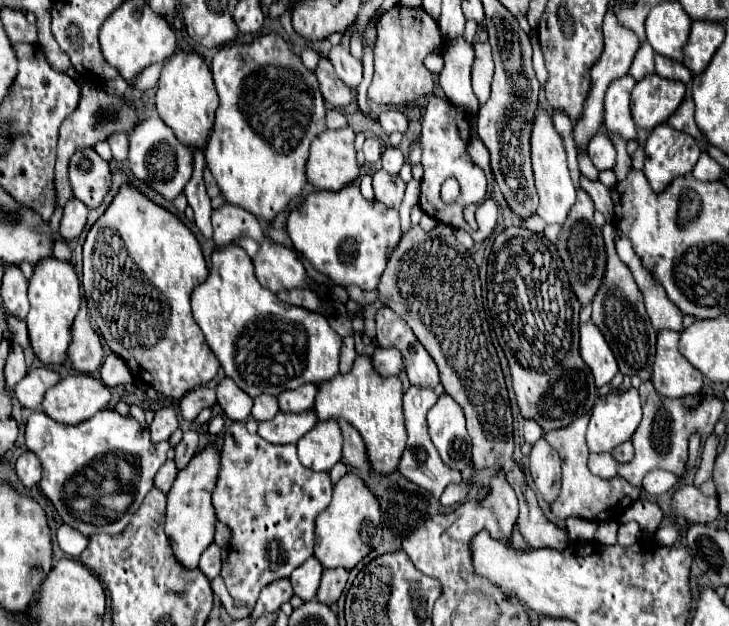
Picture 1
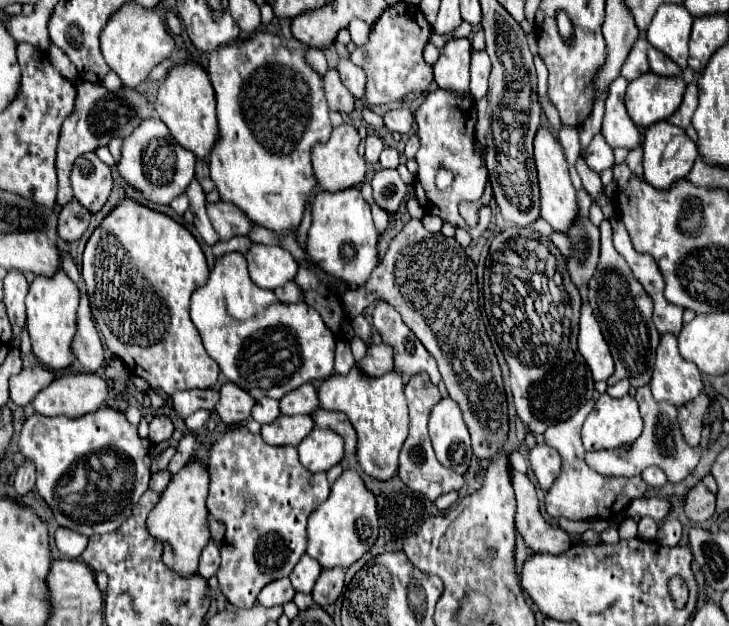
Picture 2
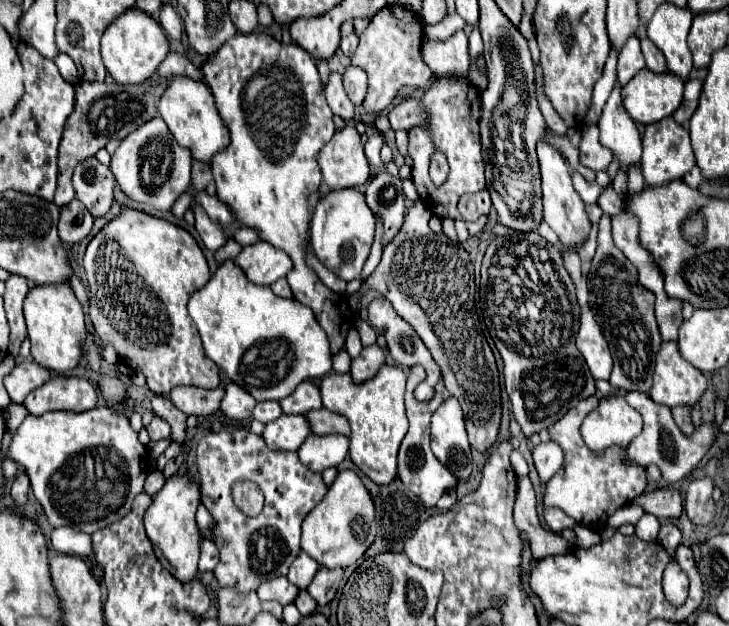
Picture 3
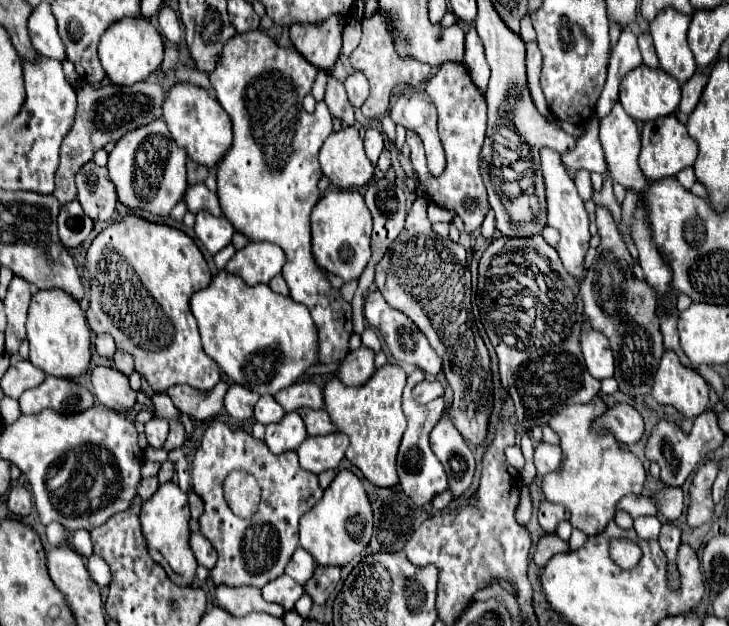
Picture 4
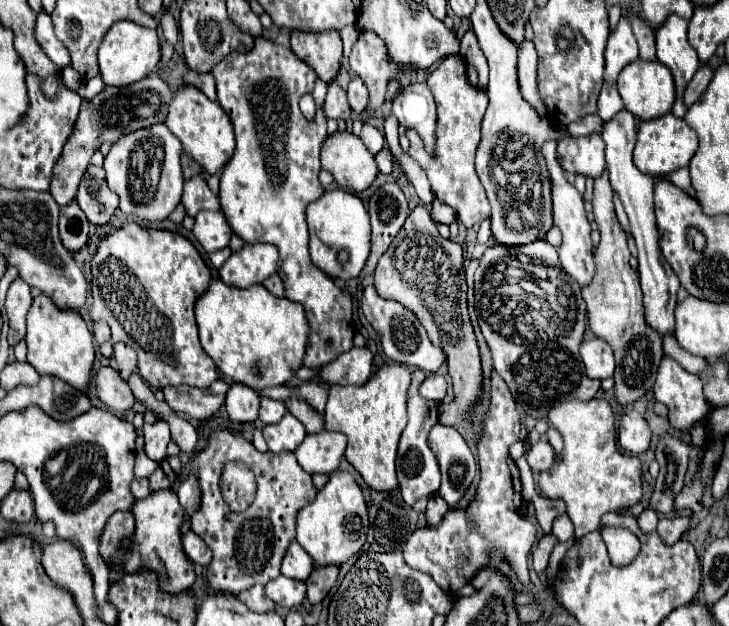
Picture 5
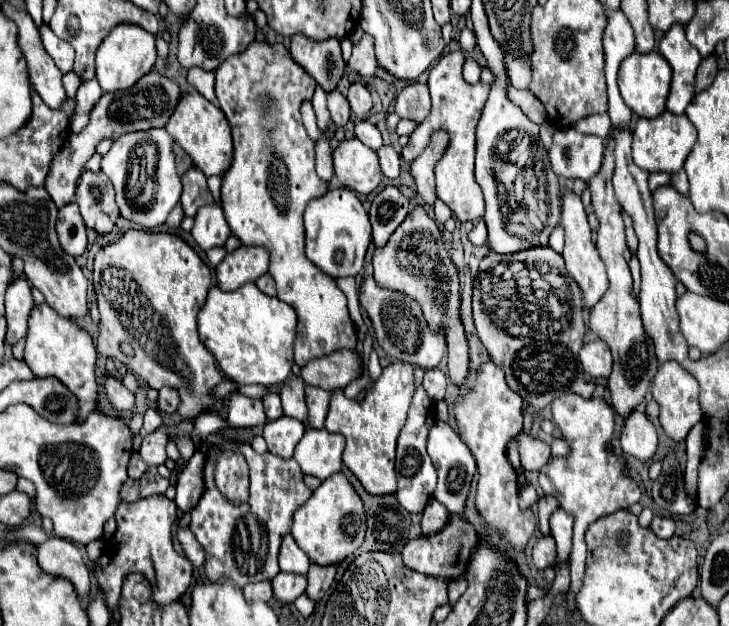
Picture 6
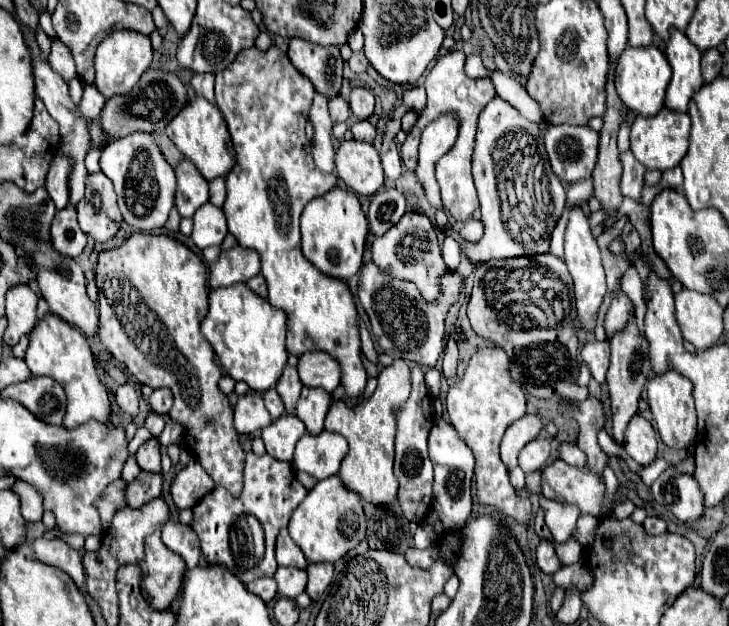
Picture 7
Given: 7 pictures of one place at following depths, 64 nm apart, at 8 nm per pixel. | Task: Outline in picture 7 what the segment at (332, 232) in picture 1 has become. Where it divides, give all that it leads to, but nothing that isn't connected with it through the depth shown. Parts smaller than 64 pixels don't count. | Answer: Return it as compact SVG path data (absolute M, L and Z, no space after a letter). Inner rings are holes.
M334 188L328 194L310 200L302 212L300 226L302 226L302 246L300 246L302 254L320 272L332 278L346 280L362 268L362 254L364 254L368 224L356 194L344 188Z

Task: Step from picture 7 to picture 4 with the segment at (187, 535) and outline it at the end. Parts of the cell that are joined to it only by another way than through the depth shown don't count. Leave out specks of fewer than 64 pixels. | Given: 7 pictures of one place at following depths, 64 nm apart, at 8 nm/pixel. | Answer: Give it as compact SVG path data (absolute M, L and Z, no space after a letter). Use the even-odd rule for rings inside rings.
M192 532L190 534L190 548L196 556L196 562L204 568L212 568L216 564L216 550L212 548L212 544L208 544L208 540L204 540L200 536L200 532Z

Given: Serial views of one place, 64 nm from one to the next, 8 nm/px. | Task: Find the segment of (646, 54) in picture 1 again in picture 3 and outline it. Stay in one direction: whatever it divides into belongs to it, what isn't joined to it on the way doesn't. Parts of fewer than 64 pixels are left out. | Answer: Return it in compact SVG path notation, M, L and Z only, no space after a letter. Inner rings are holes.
M630 36L618 56L620 56L620 60L616 66L616 84L622 86L624 82L628 82L636 72L640 72L646 66L644 56L640 52L640 40L636 36Z

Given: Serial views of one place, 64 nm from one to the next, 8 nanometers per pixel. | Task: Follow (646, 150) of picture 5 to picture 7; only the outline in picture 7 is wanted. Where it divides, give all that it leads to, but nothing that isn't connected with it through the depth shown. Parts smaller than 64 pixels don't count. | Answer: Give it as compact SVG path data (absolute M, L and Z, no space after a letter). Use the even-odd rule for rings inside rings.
M662 108L654 116L636 116L630 126L630 150L648 170L668 170L680 164L688 150L688 132L690 132L690 116L676 114L668 108Z

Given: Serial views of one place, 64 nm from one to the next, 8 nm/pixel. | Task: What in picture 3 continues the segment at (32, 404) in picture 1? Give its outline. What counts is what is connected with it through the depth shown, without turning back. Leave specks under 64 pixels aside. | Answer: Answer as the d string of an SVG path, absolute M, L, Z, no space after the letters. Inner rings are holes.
M24 360L24 362L18 362L8 376L4 376L4 386L8 390L10 400L16 404L22 404L28 392L36 390L36 386L42 386L48 380L50 380L48 370L40 368L36 362Z

